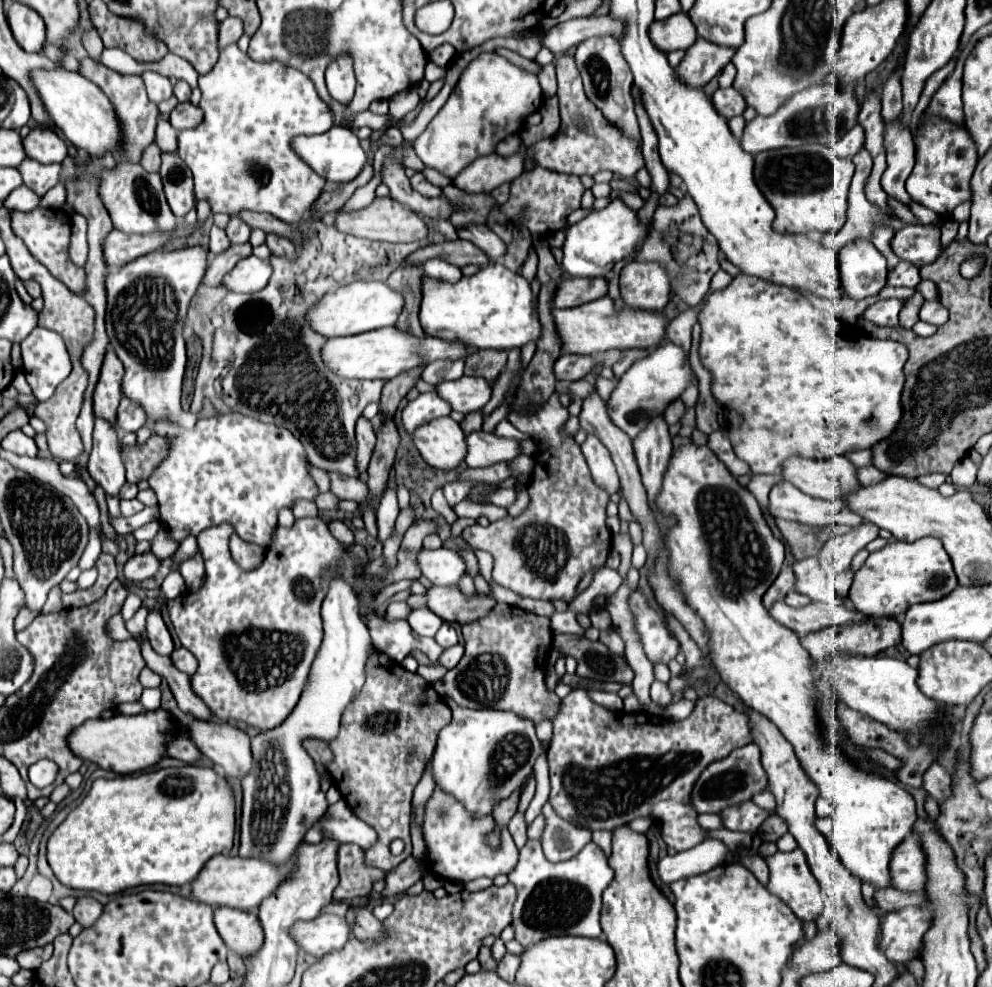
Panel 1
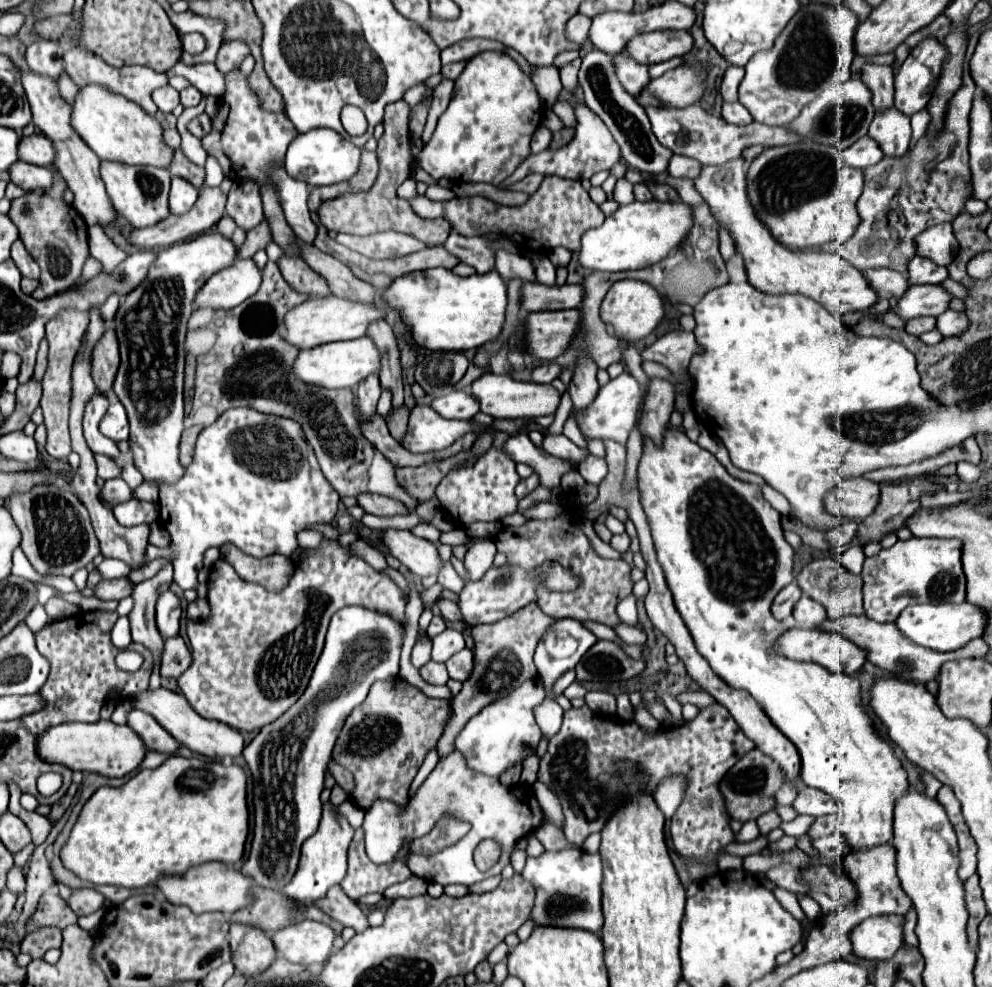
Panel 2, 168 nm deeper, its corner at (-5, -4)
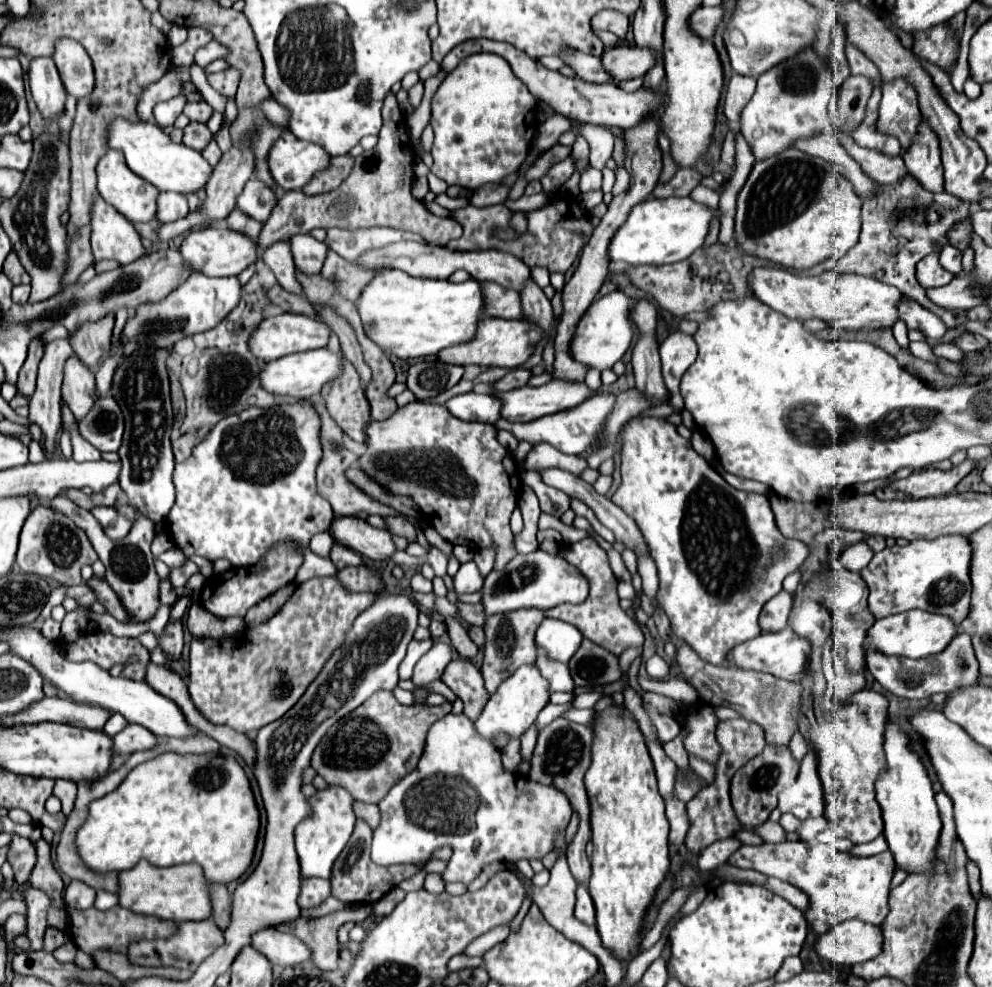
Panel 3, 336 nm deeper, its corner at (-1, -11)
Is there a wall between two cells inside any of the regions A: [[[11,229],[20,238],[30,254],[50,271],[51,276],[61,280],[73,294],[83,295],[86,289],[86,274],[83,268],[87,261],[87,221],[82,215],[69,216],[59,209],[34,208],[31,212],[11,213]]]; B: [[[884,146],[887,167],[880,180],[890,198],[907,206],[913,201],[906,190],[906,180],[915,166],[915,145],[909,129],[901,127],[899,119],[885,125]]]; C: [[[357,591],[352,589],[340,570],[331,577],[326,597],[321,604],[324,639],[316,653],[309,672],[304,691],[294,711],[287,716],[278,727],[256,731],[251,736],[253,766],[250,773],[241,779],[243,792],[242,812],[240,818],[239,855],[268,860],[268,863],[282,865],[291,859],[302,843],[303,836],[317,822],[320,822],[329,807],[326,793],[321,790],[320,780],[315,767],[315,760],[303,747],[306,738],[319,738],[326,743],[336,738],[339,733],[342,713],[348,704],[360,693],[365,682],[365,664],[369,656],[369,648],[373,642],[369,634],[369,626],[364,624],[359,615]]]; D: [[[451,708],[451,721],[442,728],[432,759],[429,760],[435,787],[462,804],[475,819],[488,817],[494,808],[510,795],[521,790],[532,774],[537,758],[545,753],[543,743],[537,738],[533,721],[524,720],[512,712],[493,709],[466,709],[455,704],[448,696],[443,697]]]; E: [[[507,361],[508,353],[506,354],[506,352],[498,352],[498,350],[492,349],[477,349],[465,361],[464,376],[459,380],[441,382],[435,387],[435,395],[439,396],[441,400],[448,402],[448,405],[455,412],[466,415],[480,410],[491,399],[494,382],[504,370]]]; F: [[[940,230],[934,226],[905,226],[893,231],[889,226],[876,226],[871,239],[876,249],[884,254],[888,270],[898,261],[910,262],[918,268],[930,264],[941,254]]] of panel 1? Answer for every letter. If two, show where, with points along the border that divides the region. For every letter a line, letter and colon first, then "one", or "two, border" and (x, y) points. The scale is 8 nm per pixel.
A: two, border (71, 216), (67, 254), (69, 259), (82, 269)
B: one
C: one
D: one
E: two, border (464, 375), (482, 377), (491, 387)
F: two, border (895, 231), (889, 241), (889, 245), (891, 251), (899, 260)

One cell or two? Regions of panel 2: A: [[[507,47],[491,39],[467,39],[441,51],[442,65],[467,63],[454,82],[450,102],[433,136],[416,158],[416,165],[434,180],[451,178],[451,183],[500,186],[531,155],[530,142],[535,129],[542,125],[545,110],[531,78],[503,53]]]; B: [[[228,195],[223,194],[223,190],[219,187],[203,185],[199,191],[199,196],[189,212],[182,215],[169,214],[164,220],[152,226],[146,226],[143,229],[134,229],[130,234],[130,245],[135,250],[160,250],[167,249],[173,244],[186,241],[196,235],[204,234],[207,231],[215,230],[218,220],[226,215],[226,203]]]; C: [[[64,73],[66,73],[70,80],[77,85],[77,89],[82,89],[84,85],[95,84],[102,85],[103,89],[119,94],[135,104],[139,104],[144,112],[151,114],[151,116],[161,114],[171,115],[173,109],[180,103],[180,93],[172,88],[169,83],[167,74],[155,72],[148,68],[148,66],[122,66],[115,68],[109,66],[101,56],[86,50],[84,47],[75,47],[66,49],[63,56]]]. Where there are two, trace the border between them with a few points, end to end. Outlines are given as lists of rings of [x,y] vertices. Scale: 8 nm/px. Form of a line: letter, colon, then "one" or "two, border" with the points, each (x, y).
A: two, border (502, 52), (496, 50), (480, 51), (467, 61)
B: one
C: two, border (167, 85), (164, 84), (151, 94), (151, 99), (159, 113)

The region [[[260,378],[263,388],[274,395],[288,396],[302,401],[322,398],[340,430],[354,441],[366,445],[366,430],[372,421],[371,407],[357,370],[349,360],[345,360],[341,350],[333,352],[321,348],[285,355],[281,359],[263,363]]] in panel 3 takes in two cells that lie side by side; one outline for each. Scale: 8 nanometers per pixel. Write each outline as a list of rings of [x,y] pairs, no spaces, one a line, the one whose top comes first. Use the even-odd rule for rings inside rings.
[[[326,348],[303,351],[285,355],[281,359],[263,363],[261,384],[266,391],[274,395],[288,396],[294,399],[309,400],[322,394],[323,386],[335,382],[345,374],[345,358],[341,350],[333,352]]]
[[[345,360],[345,374],[342,378],[323,386],[319,397],[325,401],[340,430],[354,441],[366,445],[366,430],[372,421],[371,407],[359,374],[349,360]]]

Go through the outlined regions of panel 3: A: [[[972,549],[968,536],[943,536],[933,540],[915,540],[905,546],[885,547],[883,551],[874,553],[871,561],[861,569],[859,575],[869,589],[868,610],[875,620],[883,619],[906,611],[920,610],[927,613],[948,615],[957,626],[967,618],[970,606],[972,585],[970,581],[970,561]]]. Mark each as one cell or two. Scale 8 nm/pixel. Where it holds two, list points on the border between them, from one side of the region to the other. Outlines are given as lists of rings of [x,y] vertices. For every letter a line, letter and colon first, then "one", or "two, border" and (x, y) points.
A: one

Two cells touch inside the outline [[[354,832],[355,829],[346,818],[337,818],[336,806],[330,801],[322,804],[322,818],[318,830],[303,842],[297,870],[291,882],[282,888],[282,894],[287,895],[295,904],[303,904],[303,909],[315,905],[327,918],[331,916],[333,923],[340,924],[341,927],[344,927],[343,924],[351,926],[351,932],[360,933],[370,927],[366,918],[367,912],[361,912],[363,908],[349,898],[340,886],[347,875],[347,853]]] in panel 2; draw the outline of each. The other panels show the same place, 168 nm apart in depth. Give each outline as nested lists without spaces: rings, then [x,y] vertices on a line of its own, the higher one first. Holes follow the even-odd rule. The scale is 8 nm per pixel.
[[[330,801],[322,804],[322,818],[318,830],[303,842],[297,870],[291,882],[282,888],[282,894],[287,895],[295,904],[303,904],[301,908],[304,909],[323,899],[331,887],[341,885],[347,875],[347,853],[354,832],[355,829],[346,818],[337,818],[336,806]]]
[[[340,885],[331,887],[330,891],[327,891],[327,895],[320,899],[314,905],[320,908],[327,918],[331,916],[333,923],[340,924],[341,927],[351,926],[353,928],[351,932],[360,933],[365,931],[370,924],[367,922],[367,912],[361,912],[363,908],[349,898],[342,890]]]

